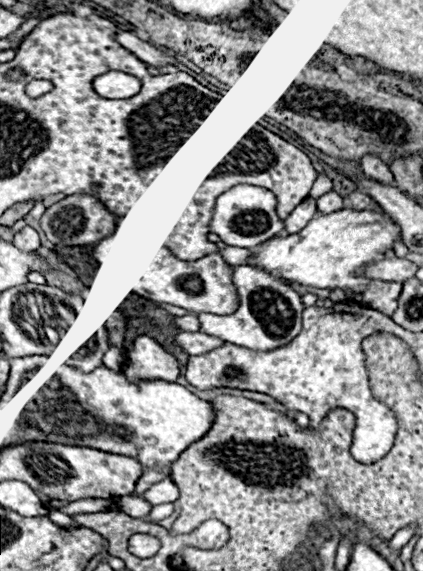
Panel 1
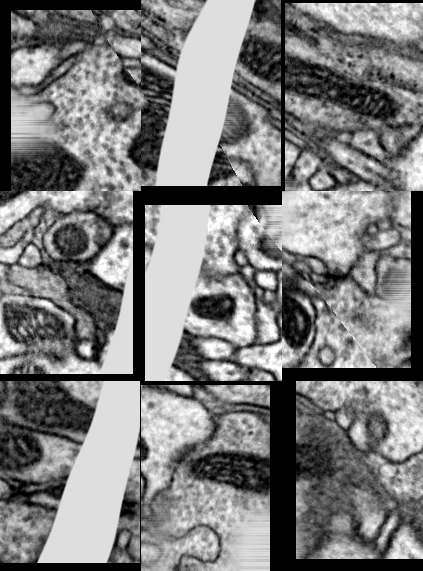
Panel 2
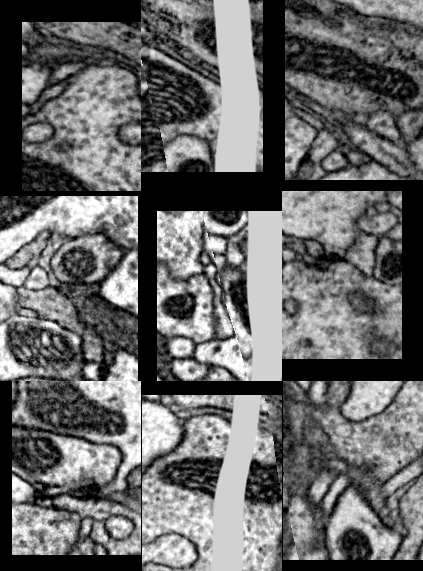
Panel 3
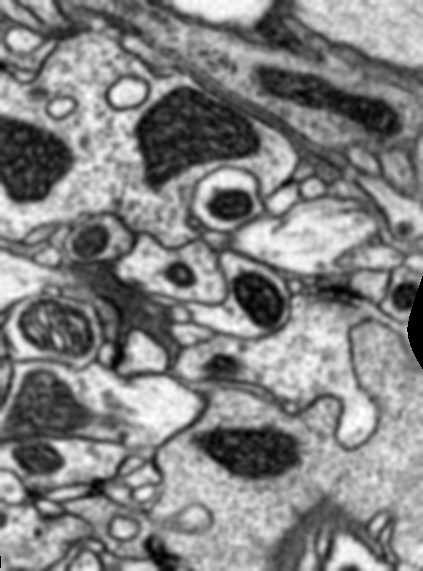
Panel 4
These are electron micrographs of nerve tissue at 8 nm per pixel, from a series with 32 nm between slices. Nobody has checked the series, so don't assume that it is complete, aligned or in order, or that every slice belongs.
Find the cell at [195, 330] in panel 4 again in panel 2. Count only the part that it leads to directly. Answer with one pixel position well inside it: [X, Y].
[225, 373]

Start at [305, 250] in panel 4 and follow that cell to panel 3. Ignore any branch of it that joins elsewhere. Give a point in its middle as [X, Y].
[321, 201]

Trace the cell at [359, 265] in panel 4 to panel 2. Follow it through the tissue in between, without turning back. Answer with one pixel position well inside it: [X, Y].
[385, 239]

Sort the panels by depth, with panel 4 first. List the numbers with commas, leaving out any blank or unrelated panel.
4, 1, 3, 2

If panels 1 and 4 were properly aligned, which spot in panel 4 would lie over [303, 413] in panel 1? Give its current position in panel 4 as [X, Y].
[290, 402]

